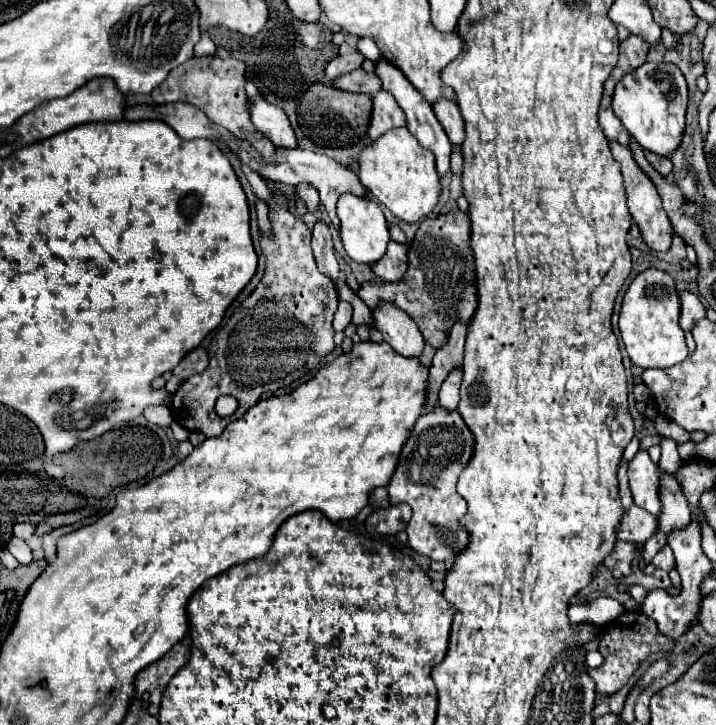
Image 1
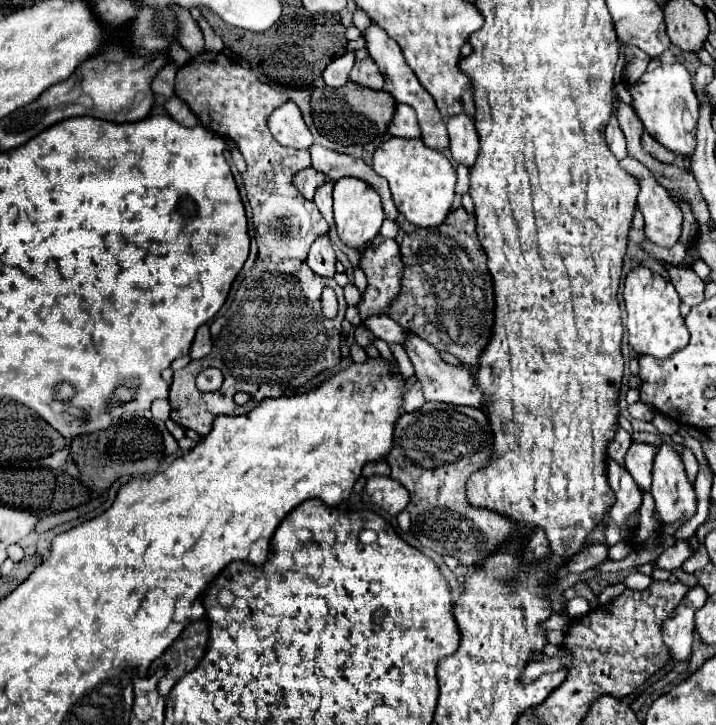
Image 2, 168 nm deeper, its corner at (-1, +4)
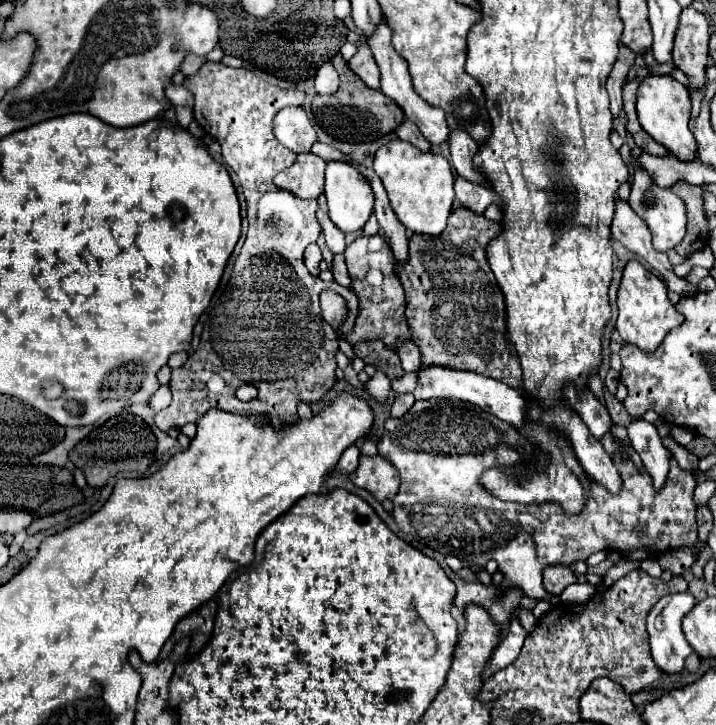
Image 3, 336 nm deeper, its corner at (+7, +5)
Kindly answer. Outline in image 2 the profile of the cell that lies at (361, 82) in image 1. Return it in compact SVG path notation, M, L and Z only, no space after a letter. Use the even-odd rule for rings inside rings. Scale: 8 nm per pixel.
M367 57L363 61L357 61L351 69L351 81L363 85L363 87L369 87L369 89L383 89L383 77L379 73L379 67L377 63Z

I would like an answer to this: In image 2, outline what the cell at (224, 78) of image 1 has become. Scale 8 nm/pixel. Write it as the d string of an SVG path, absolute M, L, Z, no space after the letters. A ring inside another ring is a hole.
M207 51L177 71L175 91L205 129L231 139L241 151L247 163L243 183L253 209L255 241L259 247L255 265L247 271L233 303L211 321L211 353L191 361L173 375L169 391L171 419L185 429L207 435L217 415L245 415L259 405L259 401L281 397L285 389L297 389L315 379L321 371L335 367L341 361L339 333L347 303L335 279L319 277L307 265L311 243L329 231L317 205L307 201L291 183L291 177L299 169L311 167L311 155L309 151L279 145L267 127L269 115L275 107L287 103L289 97L257 79L249 69L227 55L211 55ZM323 287L331 287L337 293L339 315L335 319L327 319L321 313L319 299ZM207 367L223 369L225 379L219 391L203 393L197 389L195 377ZM237 391L249 391L253 399L239 407L233 401Z

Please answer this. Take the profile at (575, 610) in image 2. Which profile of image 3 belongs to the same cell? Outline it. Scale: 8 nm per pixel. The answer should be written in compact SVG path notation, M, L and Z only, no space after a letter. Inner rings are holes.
M571 584L563 590L561 600L565 604L585 604L595 594L595 586L591 584Z

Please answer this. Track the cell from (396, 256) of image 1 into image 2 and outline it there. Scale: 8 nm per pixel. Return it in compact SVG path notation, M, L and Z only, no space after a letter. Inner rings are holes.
M375 237L363 251L361 251L361 261L359 267L365 271L367 277L367 289L363 293L363 301L359 301L357 311L361 321L373 317L373 315L387 315L391 301L399 297L399 285L403 277L403 263L399 257L399 245L395 239L383 239Z

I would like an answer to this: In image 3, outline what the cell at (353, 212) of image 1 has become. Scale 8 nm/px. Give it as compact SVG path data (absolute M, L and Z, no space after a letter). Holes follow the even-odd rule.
M329 162L325 170L325 196L329 206L329 218L343 234L353 234L363 230L365 222L373 214L373 190L363 174L359 174L353 166L343 162Z

